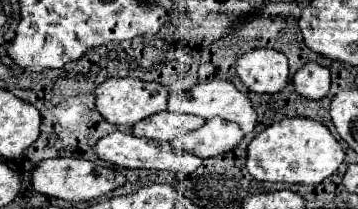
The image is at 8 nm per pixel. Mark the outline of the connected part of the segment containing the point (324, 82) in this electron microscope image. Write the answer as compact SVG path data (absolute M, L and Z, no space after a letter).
M308 61L304 67L298 69L298 73L294 73L292 81L294 81L296 91L302 97L322 99L324 95L328 95L328 89L330 89L330 71L328 67Z

